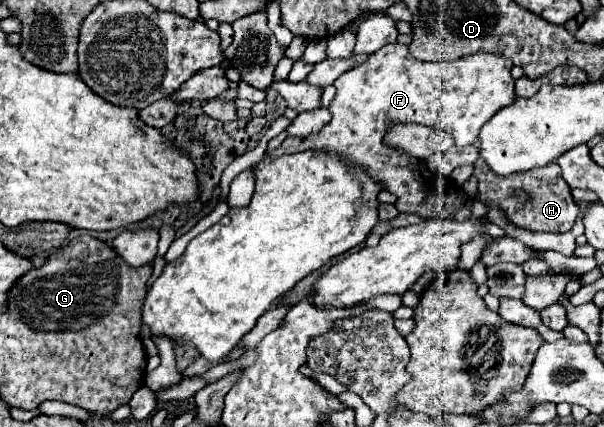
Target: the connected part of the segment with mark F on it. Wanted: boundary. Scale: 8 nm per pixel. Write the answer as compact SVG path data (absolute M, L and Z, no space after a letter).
M388 44L368 56L366 62L360 66L344 72L342 76L336 78L334 88L336 88L336 98L330 104L330 114L332 120L324 130L318 134L312 134L308 138L286 138L282 142L280 150L268 152L270 156L282 156L282 154L292 154L292 152L304 152L304 150L322 150L322 152L334 152L340 156L340 160L348 166L360 166L372 180L378 184L384 184L384 188L392 194L396 194L396 208L398 212L412 212L422 218L452 218L454 210L460 206L456 198L456 188L454 184L448 184L446 180L428 180L430 172L422 170L422 162L400 152L392 150L382 144L382 138L386 130L390 128L392 122L416 122L424 126L432 126L438 130L444 130L452 134L458 146L468 146L474 144L478 138L480 128L484 122L488 122L500 108L508 106L510 102L516 100L514 94L514 78L510 76L512 62L508 58L488 54L488 52L478 52L472 56L464 56L452 62L420 62L412 58L408 52L408 46L404 44Z

